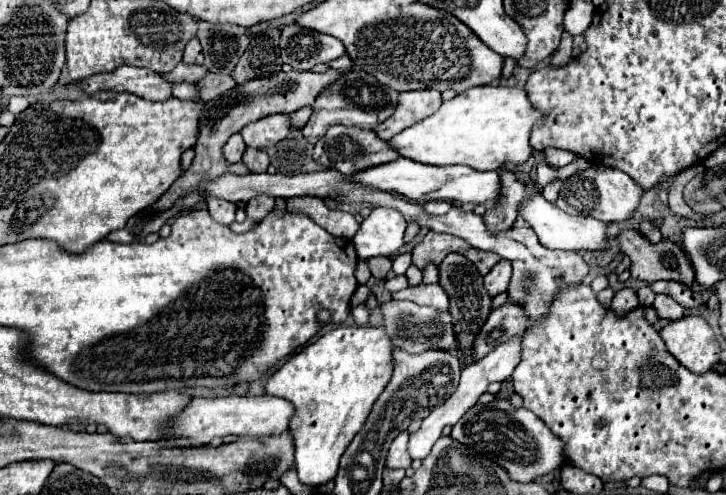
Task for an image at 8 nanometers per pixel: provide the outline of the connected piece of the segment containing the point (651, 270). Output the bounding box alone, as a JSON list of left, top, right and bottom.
[617,230,695,286]

